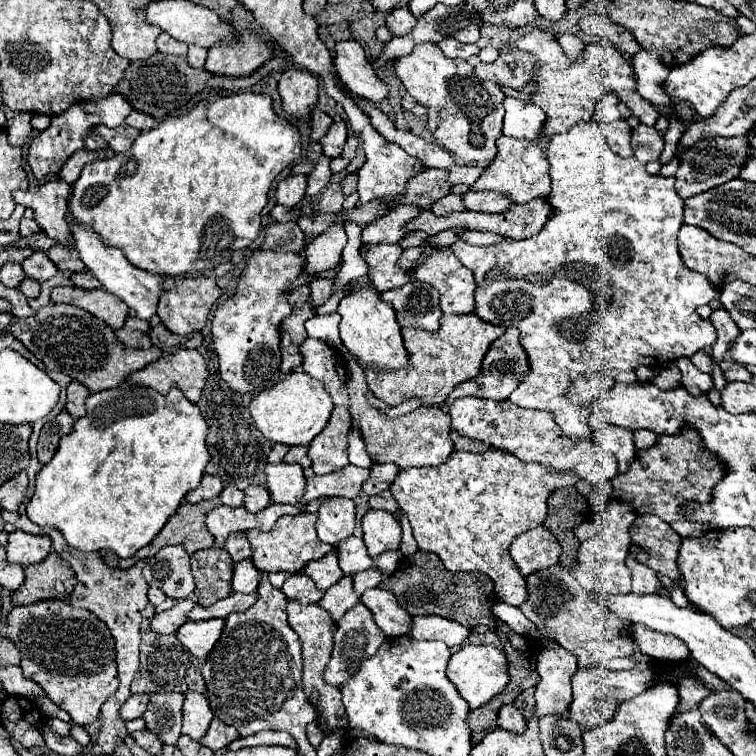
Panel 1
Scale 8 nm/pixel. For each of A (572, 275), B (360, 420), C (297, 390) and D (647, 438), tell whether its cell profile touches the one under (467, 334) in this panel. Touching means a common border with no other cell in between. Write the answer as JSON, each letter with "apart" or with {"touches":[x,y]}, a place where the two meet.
{"A":{"touches":[488,321]},"B":{"touches":[366,379]},"C":"apart","D":"apart"}

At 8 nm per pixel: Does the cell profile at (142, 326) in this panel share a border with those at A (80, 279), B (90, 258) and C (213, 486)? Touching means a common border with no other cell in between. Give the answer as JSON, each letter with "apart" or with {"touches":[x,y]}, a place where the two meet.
{"A":"apart","B":{"touches":[142,318]},"C":"apart"}

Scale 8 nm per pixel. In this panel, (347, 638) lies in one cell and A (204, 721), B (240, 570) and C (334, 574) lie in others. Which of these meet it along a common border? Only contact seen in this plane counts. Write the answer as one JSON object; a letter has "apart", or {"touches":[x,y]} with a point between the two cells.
{"A":"apart","B":"apart","C":"apart"}

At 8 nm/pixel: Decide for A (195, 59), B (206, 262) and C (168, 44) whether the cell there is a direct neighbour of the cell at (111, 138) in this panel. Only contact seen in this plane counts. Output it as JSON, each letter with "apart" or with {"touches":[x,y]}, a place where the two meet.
{"A":"apart","B":{"touches":[130,145]},"C":"apart"}

